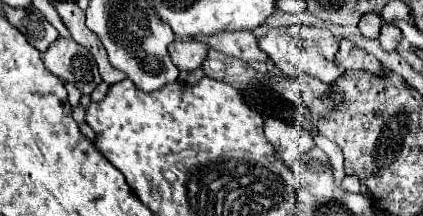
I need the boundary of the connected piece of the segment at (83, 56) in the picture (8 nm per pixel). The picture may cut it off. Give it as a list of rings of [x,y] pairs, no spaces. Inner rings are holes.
[[[59,37],[55,43],[51,43],[43,55],[43,63],[53,75],[73,83],[85,95],[89,95],[101,83],[93,55],[89,55],[89,51],[85,51],[73,39]]]

